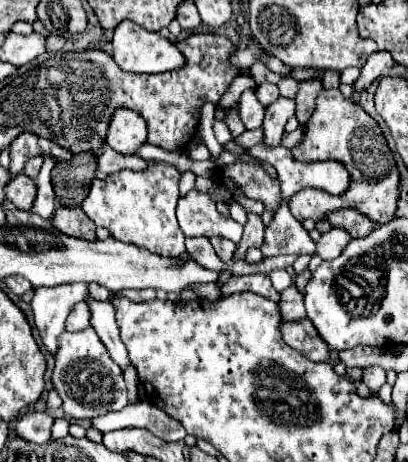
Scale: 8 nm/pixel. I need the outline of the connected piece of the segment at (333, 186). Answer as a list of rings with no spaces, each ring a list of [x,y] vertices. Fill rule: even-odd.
[[[229,140],[223,148],[229,150],[231,154],[235,154],[235,156],[249,154],[251,158],[257,156],[259,160],[269,162],[269,164],[277,170],[283,198],[289,198],[289,196],[293,196],[295,192],[310,187],[325,190],[329,192],[329,194],[343,194],[343,192],[349,188],[349,174],[347,174],[345,166],[341,166],[339,162],[333,162],[333,160],[299,162],[299,160],[293,158],[293,154],[291,154],[287,148],[281,148],[281,146],[277,146],[277,148],[267,148],[267,146],[263,146],[263,144],[261,144],[261,146],[253,146],[253,148],[243,148],[243,146],[239,146],[235,140]]]

